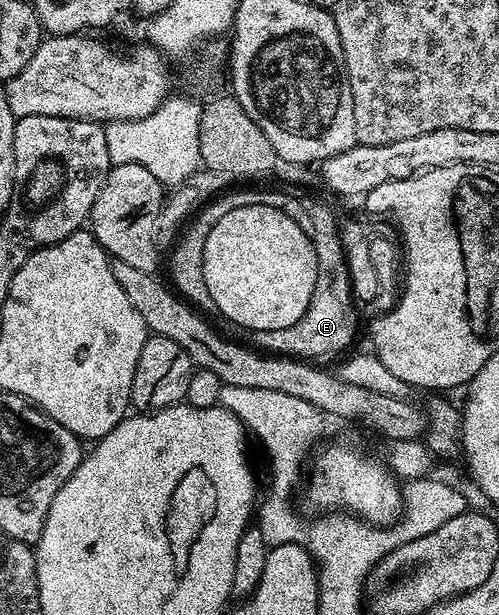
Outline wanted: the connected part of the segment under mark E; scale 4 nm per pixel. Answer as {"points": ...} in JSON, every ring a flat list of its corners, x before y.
{"points":[[314,248,317,257,317,281,310,298,309,310,291,326,278,330,257,331,253,334,254,345,266,353,276,356,290,356,305,360,319,360,345,349,353,338,355,322,353,320,353,293,351,275,345,274,345,286,337,286,333,268,323,268,323,248]]}

